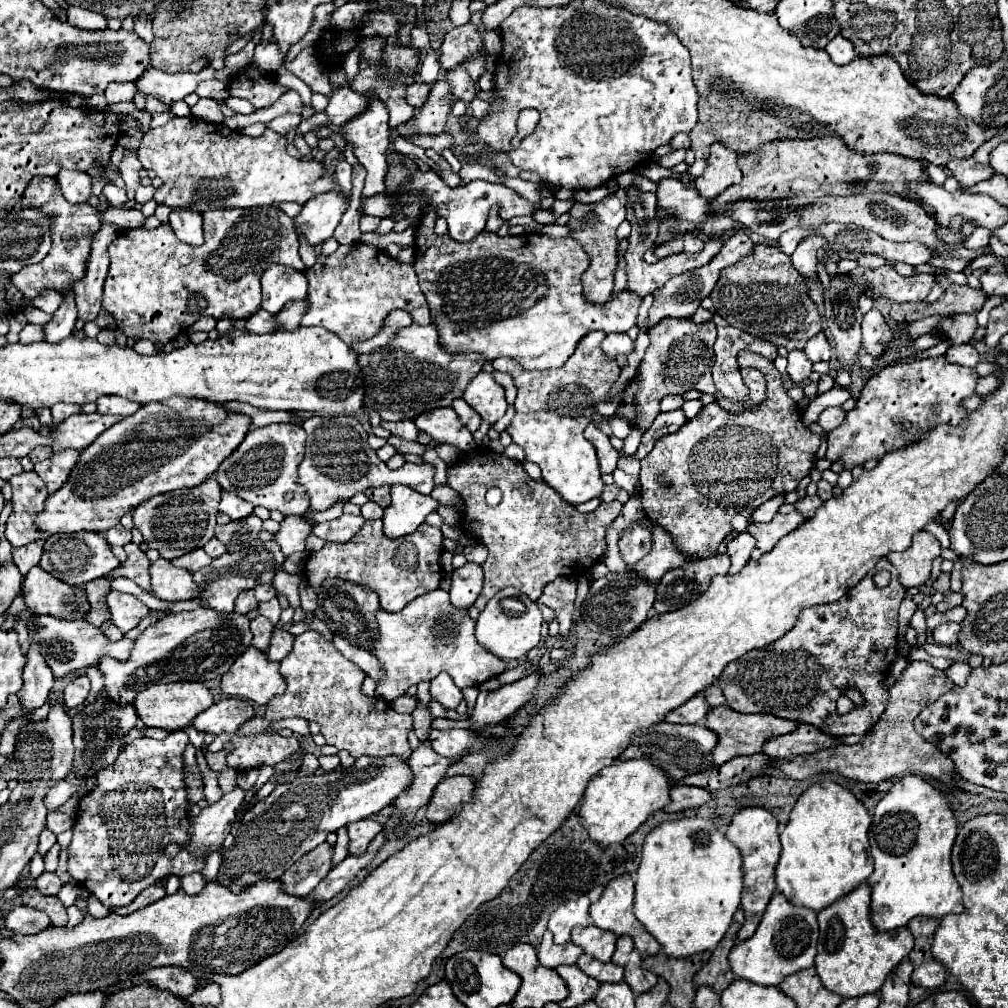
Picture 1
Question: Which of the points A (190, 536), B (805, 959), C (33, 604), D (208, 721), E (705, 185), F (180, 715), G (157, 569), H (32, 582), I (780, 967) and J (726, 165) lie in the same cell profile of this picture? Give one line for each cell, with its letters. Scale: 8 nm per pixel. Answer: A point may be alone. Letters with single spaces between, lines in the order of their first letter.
A
B I
C H
D
E J
F
G

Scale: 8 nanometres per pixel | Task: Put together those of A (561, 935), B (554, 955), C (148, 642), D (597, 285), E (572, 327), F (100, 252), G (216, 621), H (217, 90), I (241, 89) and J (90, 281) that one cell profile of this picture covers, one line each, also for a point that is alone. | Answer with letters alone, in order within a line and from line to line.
A
B
C G
D
E
F J
H
I

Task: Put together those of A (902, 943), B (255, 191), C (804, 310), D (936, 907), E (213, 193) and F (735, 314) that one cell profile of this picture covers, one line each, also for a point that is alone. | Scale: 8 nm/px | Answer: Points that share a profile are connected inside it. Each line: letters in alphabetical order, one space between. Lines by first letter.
A
B E
C F
D

